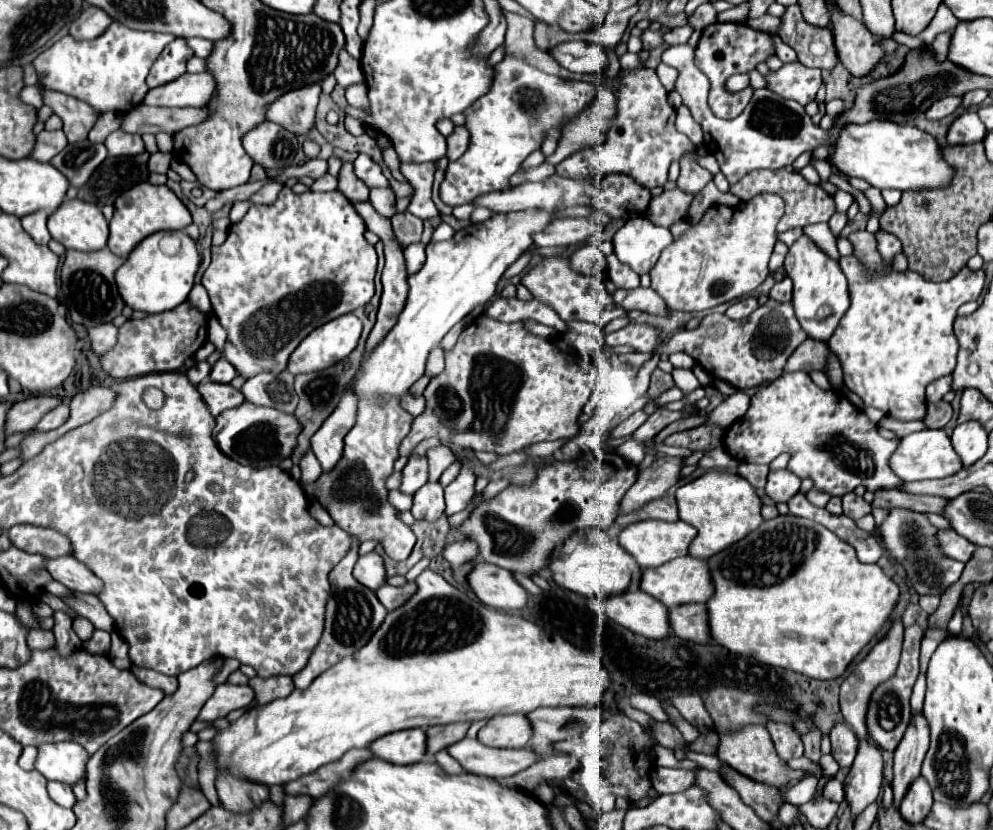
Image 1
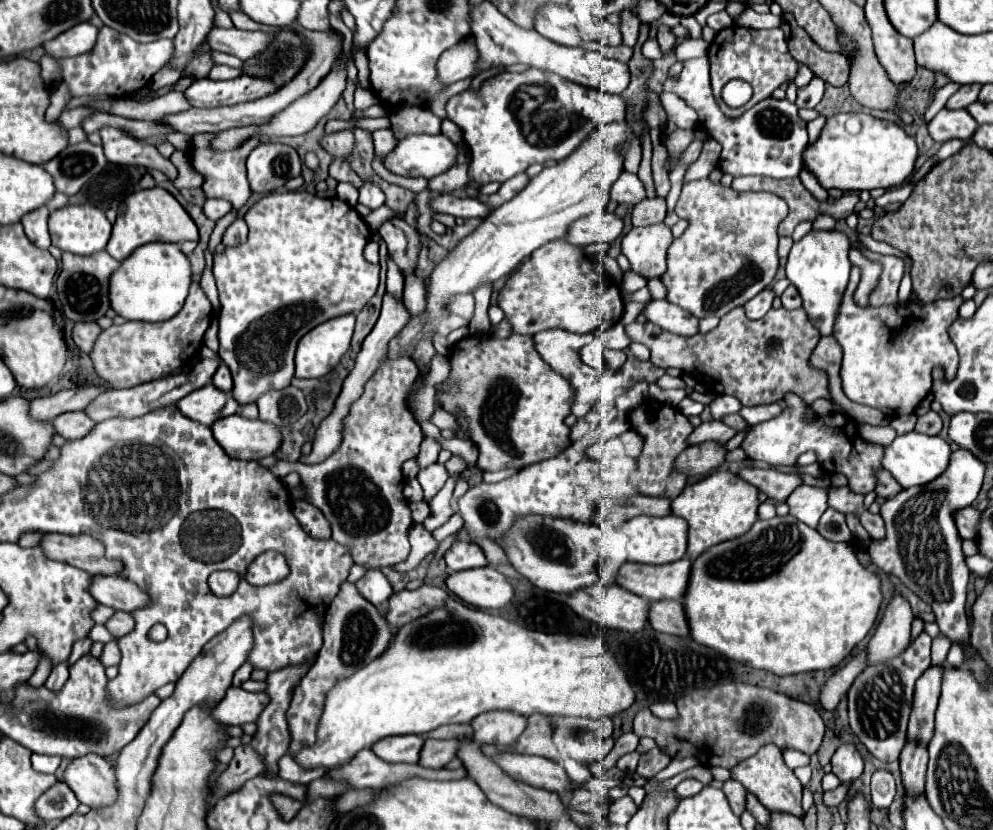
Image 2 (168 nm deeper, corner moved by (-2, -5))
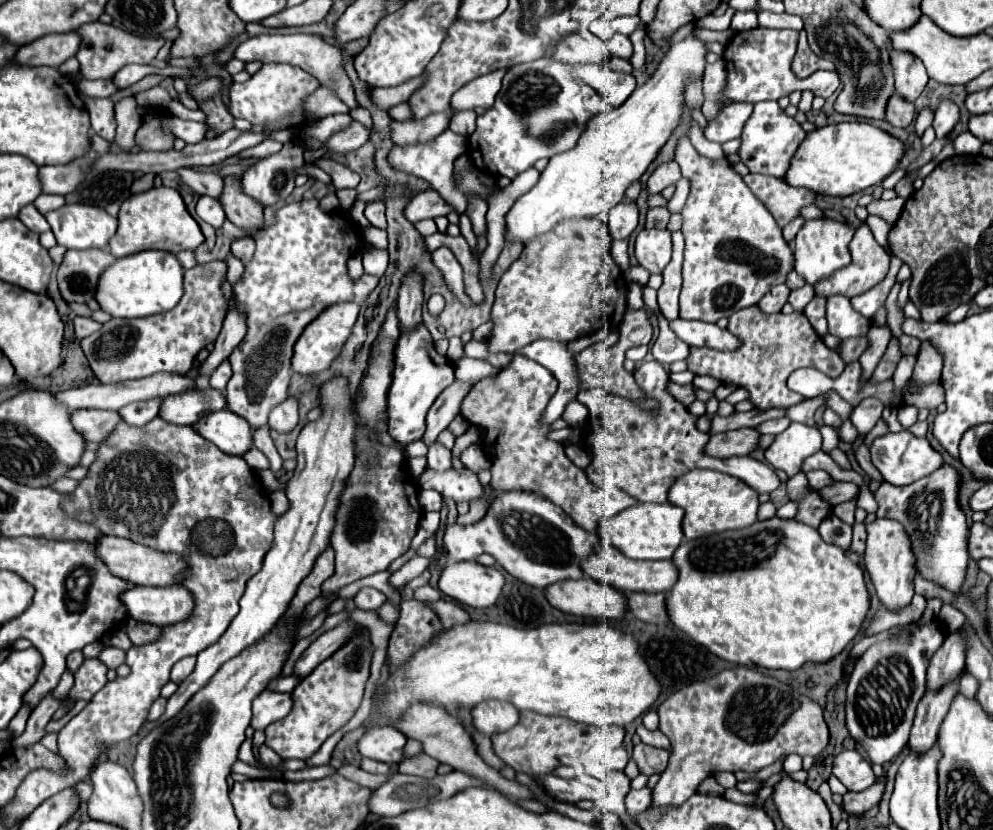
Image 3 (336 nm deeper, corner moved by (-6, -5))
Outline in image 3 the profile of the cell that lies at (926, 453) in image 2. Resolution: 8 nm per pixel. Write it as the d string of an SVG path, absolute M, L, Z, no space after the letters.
M901 430L899 434L885 434L881 438L877 438L871 446L871 460L875 464L875 468L883 474L883 478L889 484L895 486L905 486L911 484L923 476L929 476L931 472L935 472L935 468L943 466L943 456L941 452L937 452L927 438L917 438L913 436L909 430Z

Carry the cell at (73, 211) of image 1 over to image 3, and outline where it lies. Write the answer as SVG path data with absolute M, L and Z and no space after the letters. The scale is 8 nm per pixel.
M65 204L45 214L57 244L69 250L105 248L117 232L117 218L89 204Z

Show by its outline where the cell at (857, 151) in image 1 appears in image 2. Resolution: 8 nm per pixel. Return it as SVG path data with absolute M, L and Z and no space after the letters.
M837 114L827 118L817 142L803 152L803 168L829 190L873 190L901 186L913 172L917 160L917 144L905 130L889 120L879 120L869 114Z

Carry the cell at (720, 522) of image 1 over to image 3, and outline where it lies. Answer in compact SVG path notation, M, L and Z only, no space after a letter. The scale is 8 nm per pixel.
M695 470L681 476L669 490L669 502L681 506L685 510L683 532L687 540L697 540L703 536L711 536L715 532L747 528L757 522L757 492L743 484L739 478L731 478L723 472L715 470Z

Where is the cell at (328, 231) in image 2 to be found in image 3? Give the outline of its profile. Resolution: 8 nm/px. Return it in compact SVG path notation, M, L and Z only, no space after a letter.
M299 200L281 206L275 212L275 222L271 226L263 226L255 232L257 250L241 278L233 284L233 300L245 318L247 334L245 340L233 350L229 362L233 366L233 376L227 384L227 406L231 412L243 416L251 428L259 428L267 424L271 406L283 402L289 394L289 378L291 378L291 356L293 346L299 340L301 332L329 306L341 302L357 302L361 304L379 284L377 276L363 274L361 278L351 278L347 272L347 260L363 248L361 228L345 216L345 212L325 212L319 208L319 200Z

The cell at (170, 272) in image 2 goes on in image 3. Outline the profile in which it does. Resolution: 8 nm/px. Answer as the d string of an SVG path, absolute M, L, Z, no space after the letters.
M145 250L119 258L99 280L95 300L101 310L113 318L147 318L163 314L179 304L183 296L183 266L175 254L163 250Z

